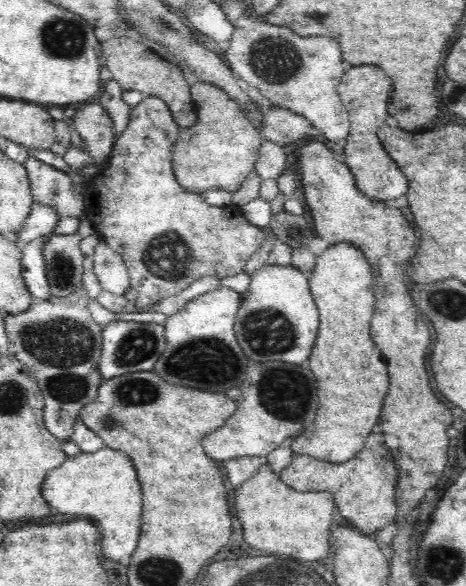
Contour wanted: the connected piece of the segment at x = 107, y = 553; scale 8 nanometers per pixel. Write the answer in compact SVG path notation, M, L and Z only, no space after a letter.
M103 446L101 450L97 452L81 452L77 456L67 457L65 462L59 466L59 468L54 468L47 474L46 479L42 484L42 495L45 497L45 500L50 504L52 511L61 512L61 514L81 514L81 516L87 516L89 520L93 522L99 522L101 528L103 528L103 556L109 558L109 560L121 560L123 556L131 556L137 548L137 540L139 540L139 534L141 534L141 512L143 512L143 492L141 492L141 484L139 484L139 478L137 478L137 472L135 472L135 466L131 462L131 458L125 454L125 452L117 452L109 446Z

